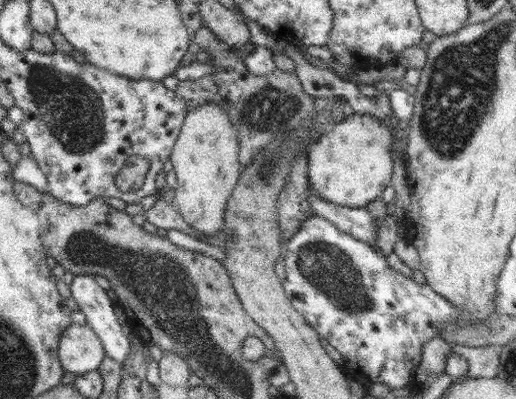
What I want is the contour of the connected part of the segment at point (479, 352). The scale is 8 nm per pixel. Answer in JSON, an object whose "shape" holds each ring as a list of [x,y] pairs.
{"shape":[[[461,343],[451,344],[451,351],[461,355],[468,362],[468,373],[463,379],[497,377],[500,346],[469,347]]]}

